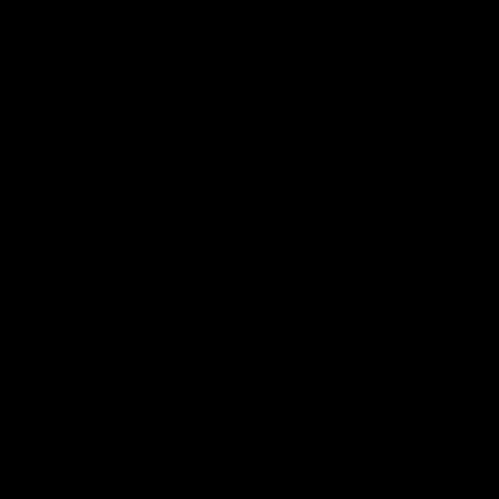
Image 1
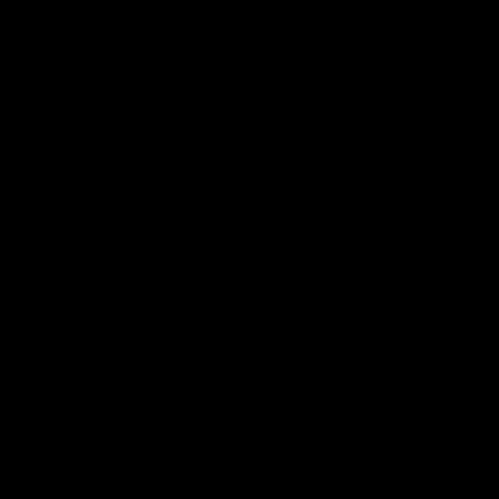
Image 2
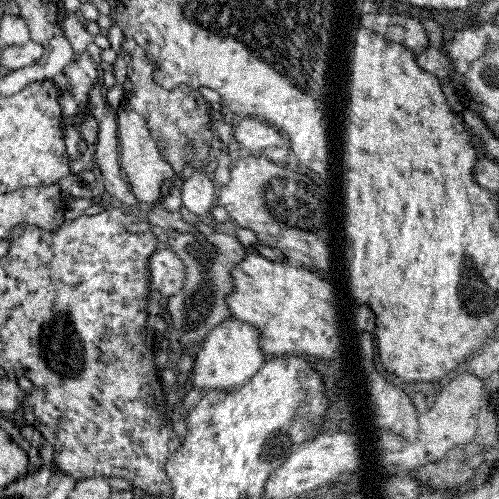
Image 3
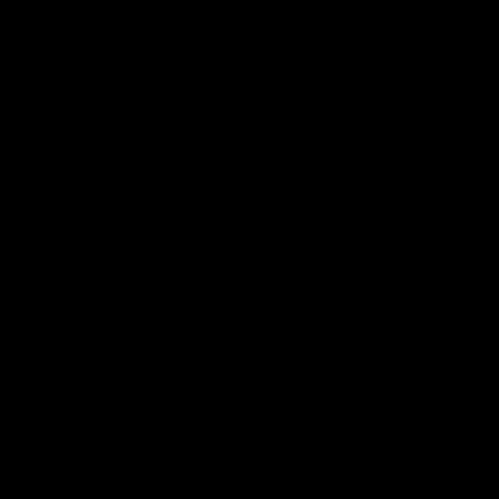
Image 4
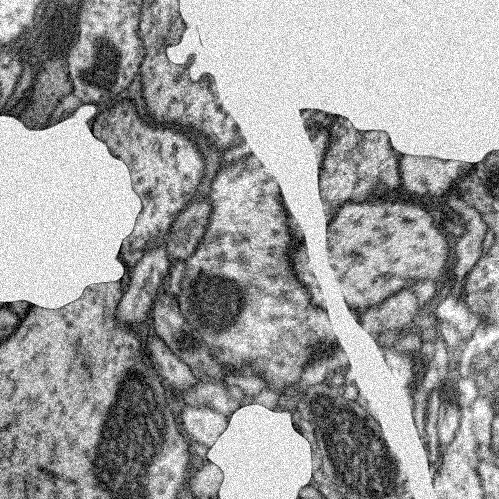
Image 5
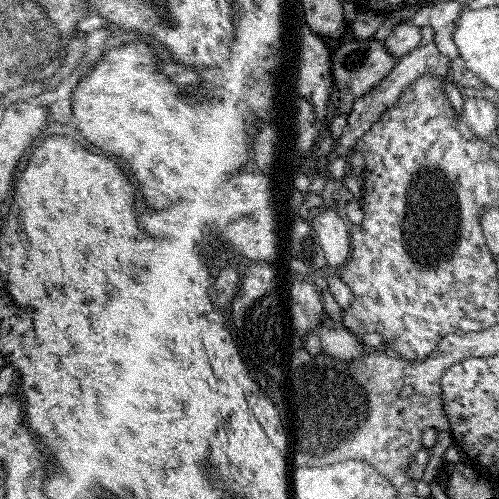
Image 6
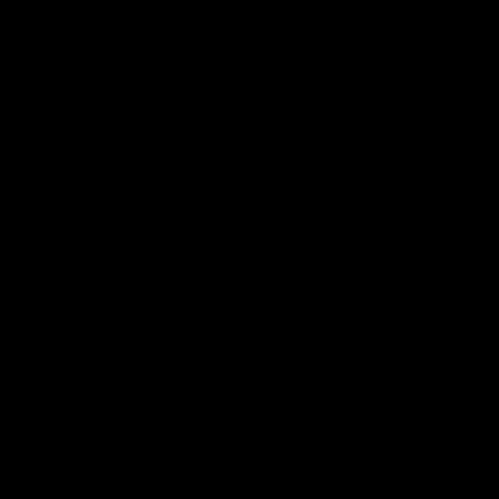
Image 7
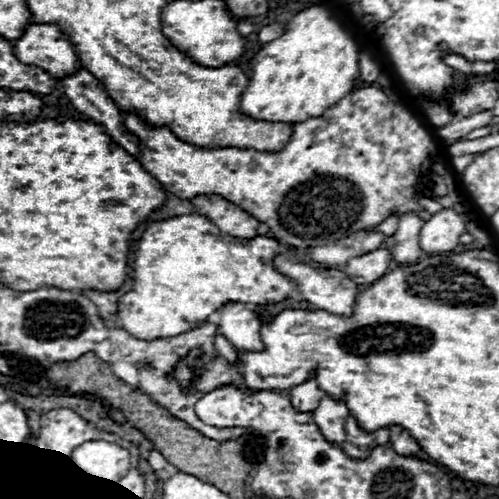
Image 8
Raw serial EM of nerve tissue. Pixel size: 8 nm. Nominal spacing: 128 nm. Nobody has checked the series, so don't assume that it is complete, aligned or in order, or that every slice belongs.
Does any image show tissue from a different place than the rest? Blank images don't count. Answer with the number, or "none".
none

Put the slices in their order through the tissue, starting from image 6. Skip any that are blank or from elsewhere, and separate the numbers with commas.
6, 3, 5, 8

